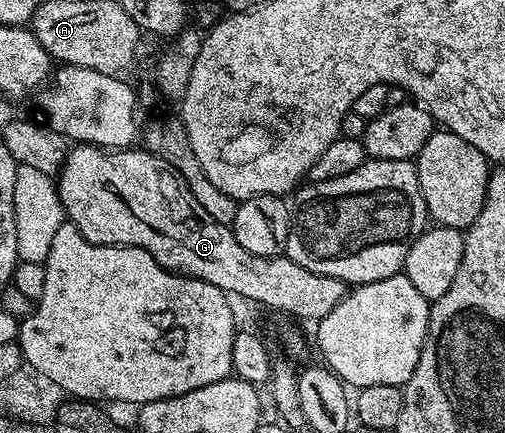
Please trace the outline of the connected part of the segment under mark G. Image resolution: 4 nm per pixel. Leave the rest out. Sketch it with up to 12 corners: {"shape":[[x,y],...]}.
{"shape":[[77,144],[56,179],[91,244],[143,248],[269,310],[320,322],[343,280],[177,222],[148,149]]}

